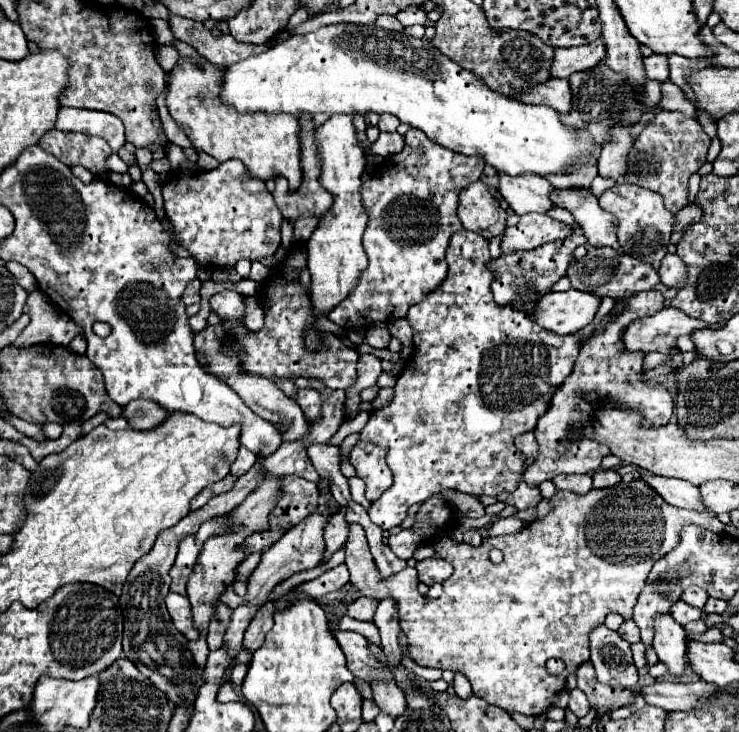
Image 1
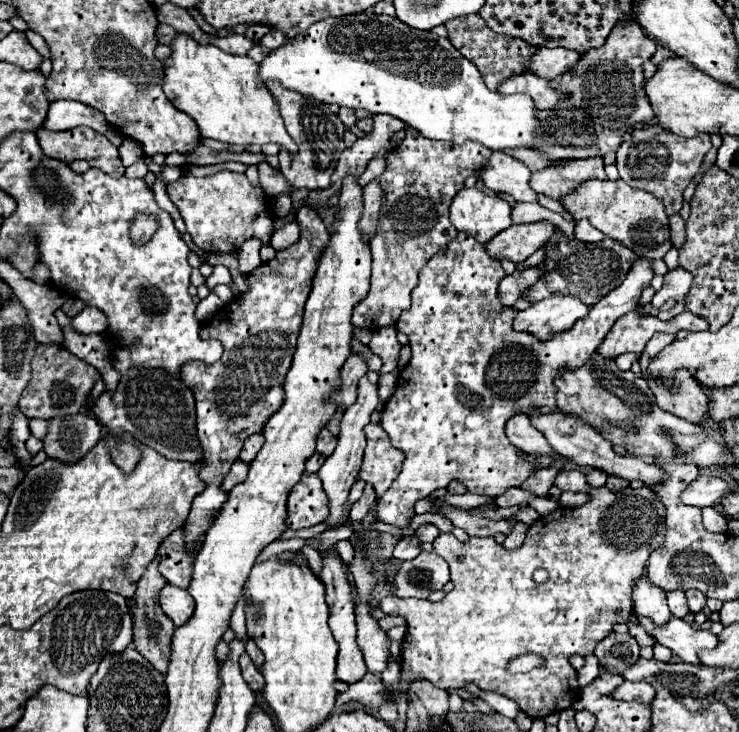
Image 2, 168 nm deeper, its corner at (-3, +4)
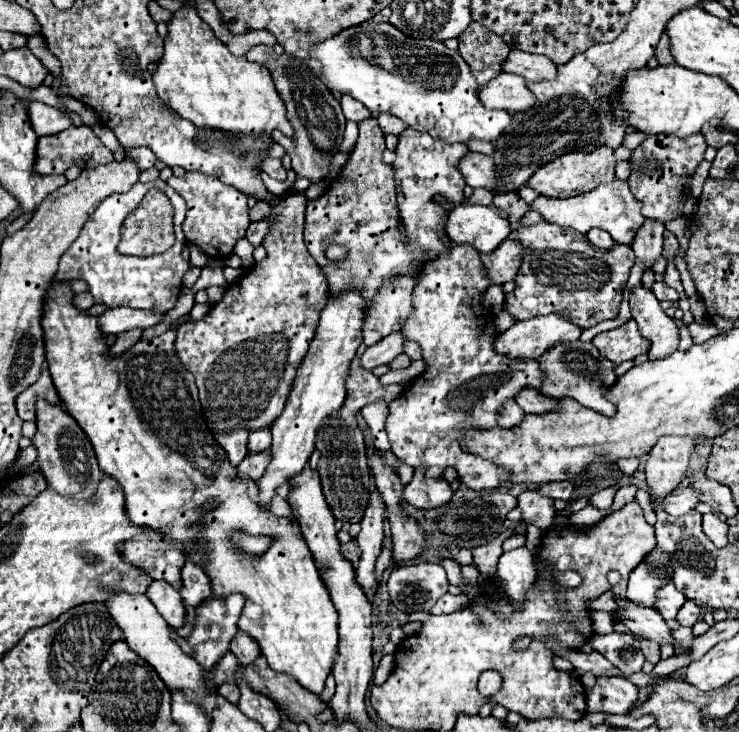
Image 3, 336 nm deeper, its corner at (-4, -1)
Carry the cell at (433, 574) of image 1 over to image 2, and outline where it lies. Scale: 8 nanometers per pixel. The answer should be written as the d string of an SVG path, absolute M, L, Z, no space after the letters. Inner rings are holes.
M421 552L415 560L403 562L393 582L399 598L427 598L433 590L441 590L449 582L449 564L435 552Z

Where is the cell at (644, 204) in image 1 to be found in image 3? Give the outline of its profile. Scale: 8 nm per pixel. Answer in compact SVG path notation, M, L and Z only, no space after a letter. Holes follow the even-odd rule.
M614 179L612 183L602 183L594 191L576 195L572 199L550 199L550 197L538 195L534 199L534 203L530 205L530 209L540 213L544 217L544 221L570 227L578 233L588 233L594 227L604 229L612 235L612 239L616 243L626 243L626 245L630 245L634 241L636 231L644 223L644 217L640 213L640 209L642 209L640 201L636 201L636 197L632 197L628 183L620 181L620 179Z

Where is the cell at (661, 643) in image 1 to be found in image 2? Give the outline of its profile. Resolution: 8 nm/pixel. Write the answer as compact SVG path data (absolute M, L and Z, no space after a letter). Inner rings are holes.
M641 576L633 588L633 612L651 618L657 626L667 624L667 620L671 620L665 592L661 592L661 588L653 586L647 580L647 576Z

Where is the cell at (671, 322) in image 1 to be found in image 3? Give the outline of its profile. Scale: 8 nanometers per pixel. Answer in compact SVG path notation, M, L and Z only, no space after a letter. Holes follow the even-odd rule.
M628 321L626 325L606 333L598 333L592 339L592 343L600 351L600 355L604 355L616 365L620 365L622 361L634 359L642 353L648 353L650 349L650 343L640 335L636 327L636 321Z

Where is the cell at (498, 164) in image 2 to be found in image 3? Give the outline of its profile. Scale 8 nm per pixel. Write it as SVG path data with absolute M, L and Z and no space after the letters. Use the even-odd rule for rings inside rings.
M466 153L466 157L462 157L458 163L458 171L470 187L492 189L502 185L502 177L500 173L496 173L492 157L480 153Z

